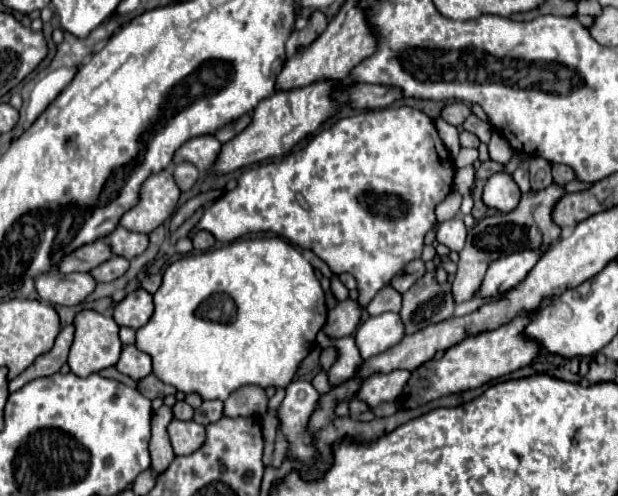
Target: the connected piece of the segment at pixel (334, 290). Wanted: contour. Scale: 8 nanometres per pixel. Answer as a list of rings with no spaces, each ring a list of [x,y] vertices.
[[[337,275],[330,279],[330,291],[336,299],[341,302],[349,296],[349,290],[341,283]]]

